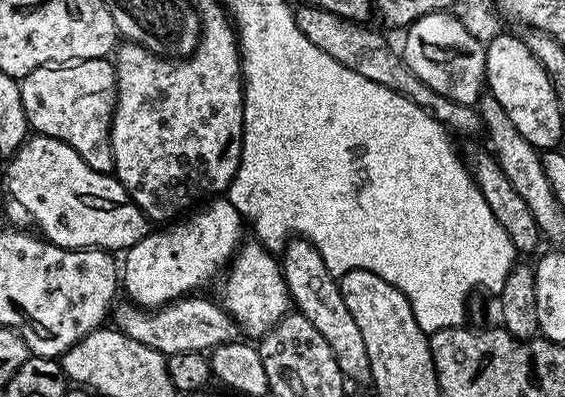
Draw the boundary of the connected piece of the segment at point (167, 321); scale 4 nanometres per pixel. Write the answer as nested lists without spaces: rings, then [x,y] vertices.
[[[186,296],[153,309],[121,300],[122,302],[118,301],[112,311],[111,322],[116,329],[131,336],[131,340],[139,340],[139,344],[147,344],[147,348],[155,348],[166,356],[208,352],[216,346],[226,346],[228,342],[236,342],[242,337],[241,327],[226,312],[224,306],[214,299],[213,303],[209,298],[197,297],[201,296]]]

